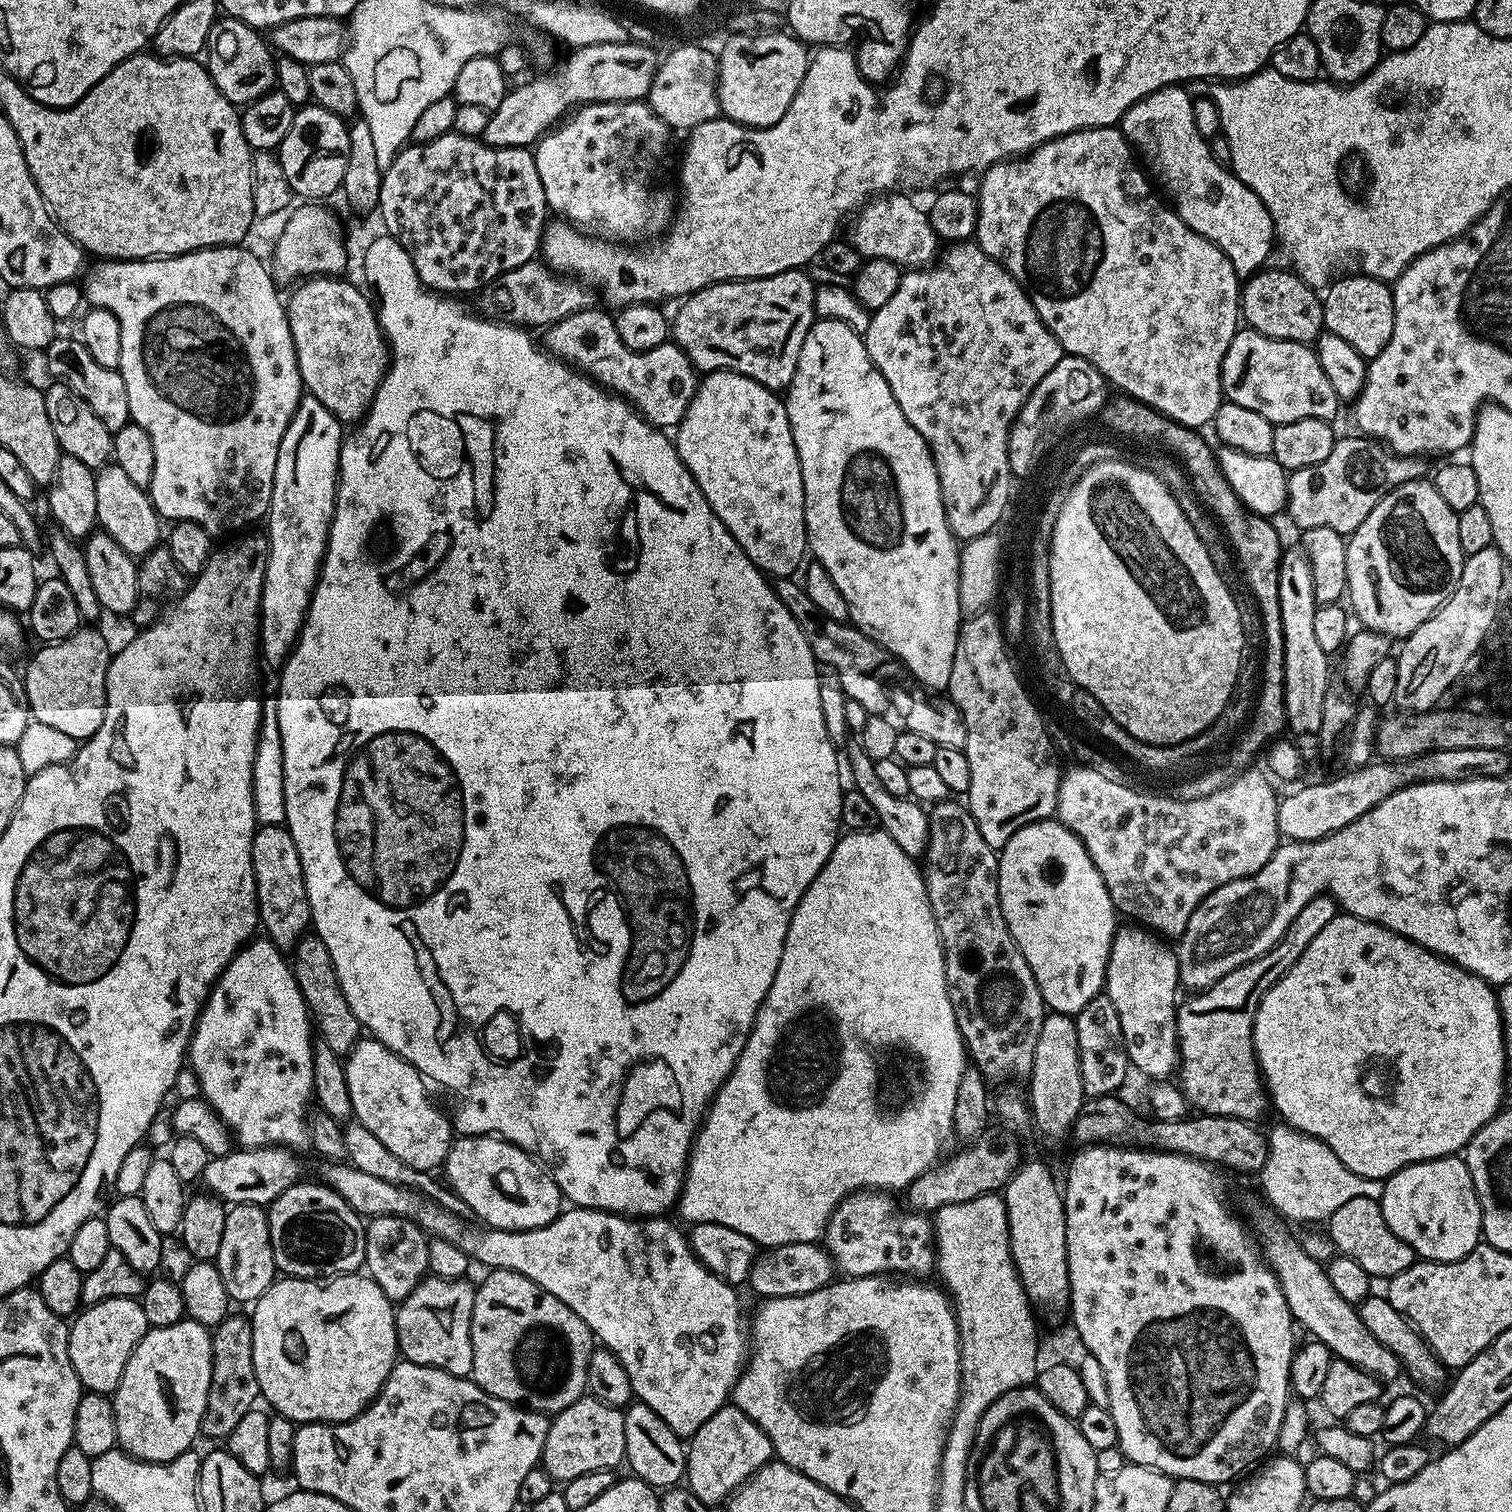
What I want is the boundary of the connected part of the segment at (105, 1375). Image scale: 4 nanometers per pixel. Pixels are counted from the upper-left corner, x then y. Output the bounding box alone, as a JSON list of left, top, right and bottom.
[68,1298,149,1393]

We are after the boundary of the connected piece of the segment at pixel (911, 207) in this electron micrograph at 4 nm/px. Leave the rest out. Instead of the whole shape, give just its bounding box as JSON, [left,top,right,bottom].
[850,194,938,270]

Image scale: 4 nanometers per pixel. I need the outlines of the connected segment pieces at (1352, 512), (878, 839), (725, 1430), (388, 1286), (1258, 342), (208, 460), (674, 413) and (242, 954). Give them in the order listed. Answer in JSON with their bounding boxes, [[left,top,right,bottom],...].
[[1286,434,1425,534],[678,830,970,1249],[686,1408,773,1505],[364,1216,429,1302],[1220,326,1342,426],[82,246,302,538],[547,307,698,430],[186,938,314,1150]]

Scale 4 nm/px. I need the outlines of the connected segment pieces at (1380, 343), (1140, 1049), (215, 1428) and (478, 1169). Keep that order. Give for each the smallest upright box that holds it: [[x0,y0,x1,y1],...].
[[1322,274,1394,362],[1104,926,1180,1081],[200,1314,261,1441],[442,1136,562,1232]]

